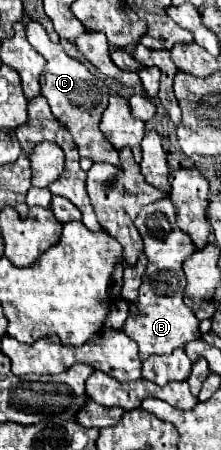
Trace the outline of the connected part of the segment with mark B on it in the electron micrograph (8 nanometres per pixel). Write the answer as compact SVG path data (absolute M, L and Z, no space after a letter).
M166 197L152 205L146 205L134 221L144 241L144 253L148 257L148 267L142 277L140 295L130 305L130 313L128 313L128 319L122 331L130 339L136 341L138 355L142 361L148 359L150 355L168 355L176 347L184 347L188 341L200 339L200 331L198 331L200 321L190 313L190 307L186 307L182 299L184 287L186 287L182 261L194 253L194 243L176 225L174 213L176 213L174 205Z

